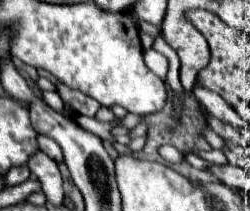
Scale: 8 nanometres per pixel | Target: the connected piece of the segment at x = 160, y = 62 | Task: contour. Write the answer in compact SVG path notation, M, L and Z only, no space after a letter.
M153 48L145 50L145 64L147 64L147 68L151 68L159 78L165 80L165 76L167 76L167 58L165 58L163 54L159 54L159 52L153 50Z

